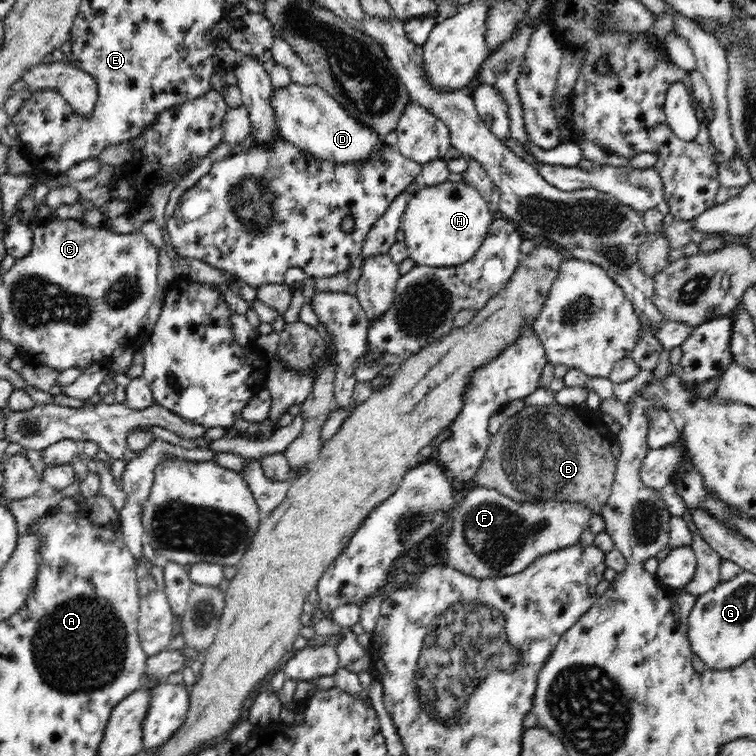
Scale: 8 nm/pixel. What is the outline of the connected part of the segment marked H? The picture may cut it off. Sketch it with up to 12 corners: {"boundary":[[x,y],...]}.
{"boundary":[[464,181],[422,186],[399,229],[415,265],[468,262],[493,211]]}

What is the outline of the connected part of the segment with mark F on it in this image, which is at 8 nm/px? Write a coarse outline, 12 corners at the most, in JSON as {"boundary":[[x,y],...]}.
{"boundary":[[476,486],[452,510],[449,565],[519,574],[580,543],[580,502]]}

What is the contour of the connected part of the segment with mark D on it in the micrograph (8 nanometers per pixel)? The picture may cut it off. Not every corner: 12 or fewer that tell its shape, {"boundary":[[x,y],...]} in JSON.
{"boundary":[[320,86],[274,90],[276,129],[316,158],[362,162],[385,142]]}

